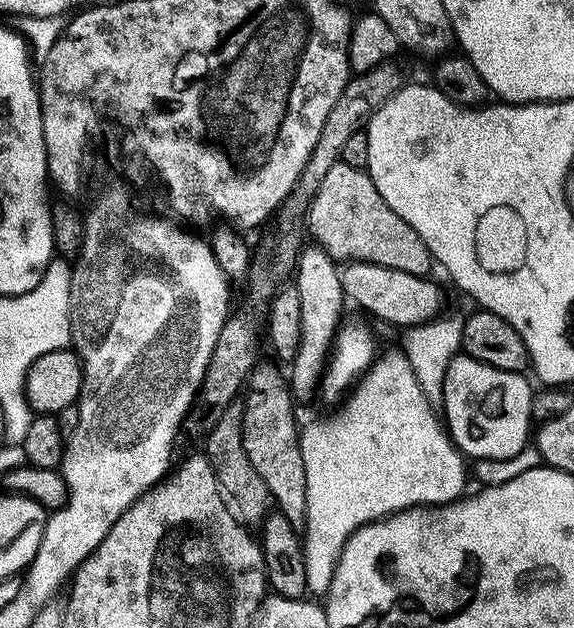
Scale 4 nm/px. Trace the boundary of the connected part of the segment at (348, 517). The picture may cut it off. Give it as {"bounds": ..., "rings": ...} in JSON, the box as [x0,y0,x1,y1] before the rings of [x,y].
{"bounds":[300,347,467,595],"rings":[[[395,347],[387,353],[379,352],[337,409],[335,417],[318,421],[306,430],[303,428],[300,433],[307,476],[307,519],[302,537],[302,554],[306,592],[310,595],[329,594],[338,557],[350,536],[360,527],[383,520],[401,509],[449,505],[467,492],[467,462],[451,441],[449,432],[444,428],[439,414],[428,403],[424,391],[420,391],[412,363],[408,363],[401,348]]]}

